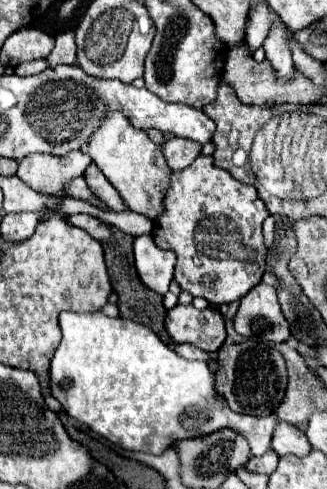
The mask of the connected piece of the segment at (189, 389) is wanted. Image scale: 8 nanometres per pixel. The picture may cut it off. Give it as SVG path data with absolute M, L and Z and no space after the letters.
M62 311L60 327L62 341L50 361L52 397L60 401L66 413L70 411L72 419L86 423L92 431L100 433L108 441L130 451L162 455L176 441L204 437L222 427L232 427L248 439L252 455L264 455L270 449L276 417L274 415L252 417L230 411L224 399L214 389L214 377L210 373L210 367L204 361L182 359L166 343L162 343L152 329L122 317L110 319L102 311L98 313Z

